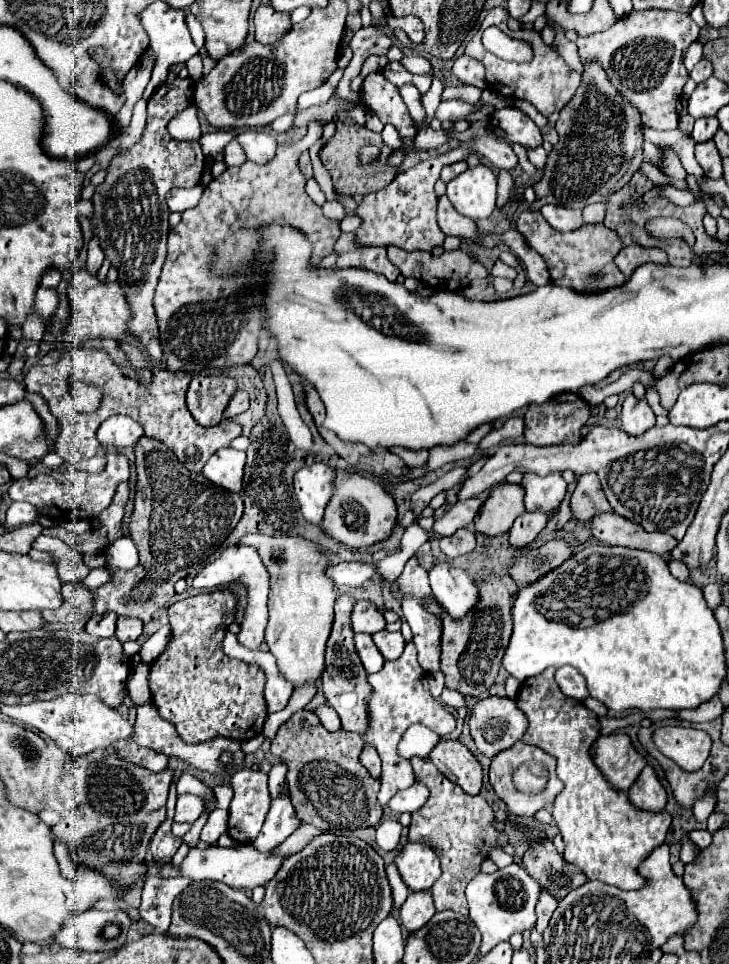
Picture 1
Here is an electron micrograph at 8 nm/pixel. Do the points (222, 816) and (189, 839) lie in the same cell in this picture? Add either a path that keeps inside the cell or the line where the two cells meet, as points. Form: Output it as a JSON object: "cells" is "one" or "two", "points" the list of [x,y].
{"cells":"two","points":[[201,840],[200,835],[202,834],[202,829],[204,828],[204,825],[206,825],[206,821],[208,821],[209,815]]}

